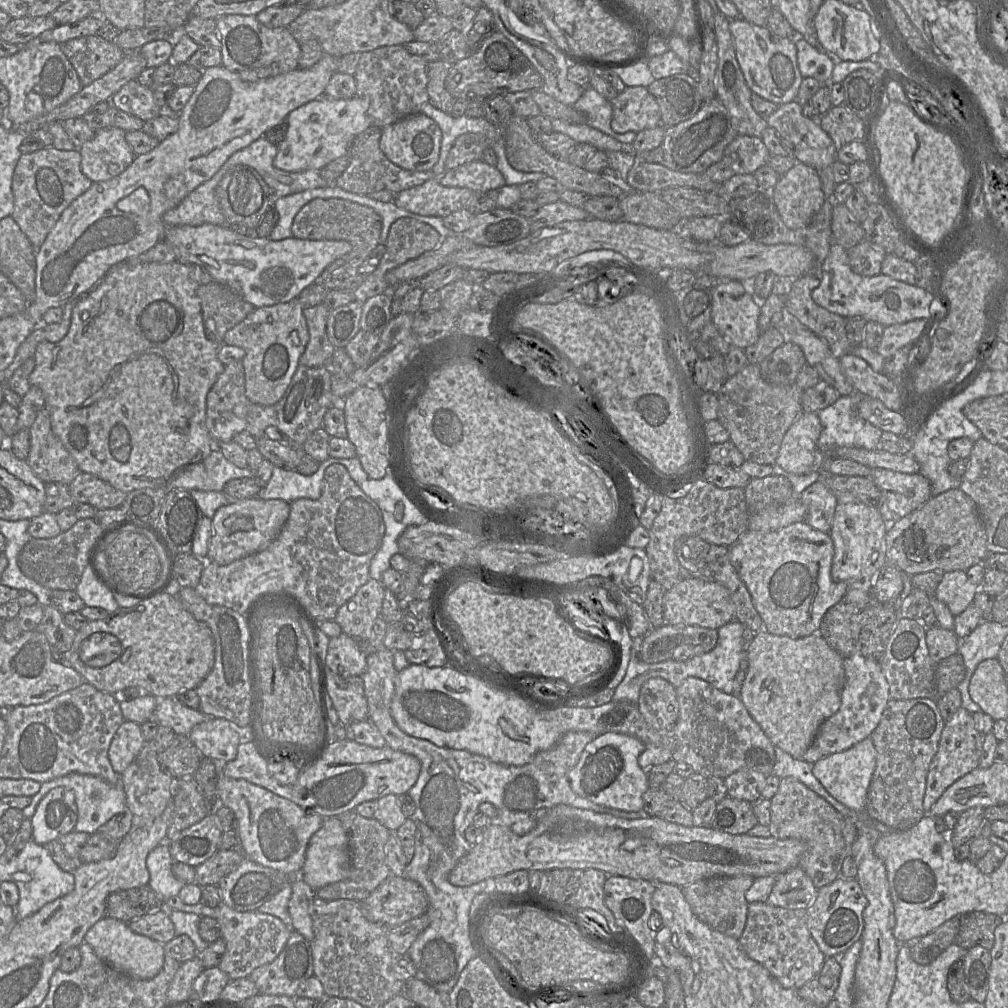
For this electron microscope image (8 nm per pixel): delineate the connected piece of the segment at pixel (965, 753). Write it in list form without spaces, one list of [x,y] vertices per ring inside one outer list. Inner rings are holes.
[[[963,707],[959,708],[951,719],[945,722],[937,753],[931,761],[927,774],[923,799],[925,815],[949,786],[978,768],[983,752],[984,736],[976,730],[972,714]]]

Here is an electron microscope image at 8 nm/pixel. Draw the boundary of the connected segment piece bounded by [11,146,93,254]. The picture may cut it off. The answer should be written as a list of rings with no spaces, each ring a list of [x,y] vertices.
[[[51,146],[20,156],[12,178],[14,210],[11,216],[30,240],[35,254],[63,211],[92,183],[81,170],[78,149],[64,151]]]

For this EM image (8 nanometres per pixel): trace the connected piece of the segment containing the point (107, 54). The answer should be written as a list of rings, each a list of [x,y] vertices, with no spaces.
[[[99,35],[70,39],[61,44],[61,49],[76,70],[82,86],[112,70],[127,53],[114,41],[107,41]]]

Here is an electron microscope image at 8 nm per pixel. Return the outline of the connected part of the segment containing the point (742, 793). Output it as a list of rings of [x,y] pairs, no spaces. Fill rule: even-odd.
[[[750,769],[738,770],[725,778],[728,796],[753,803],[762,797],[767,777]]]

